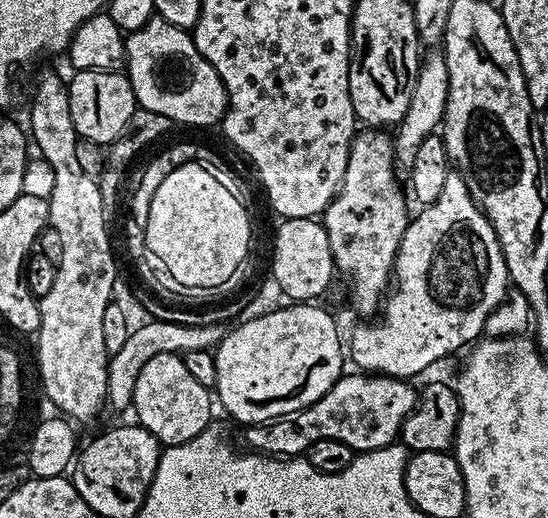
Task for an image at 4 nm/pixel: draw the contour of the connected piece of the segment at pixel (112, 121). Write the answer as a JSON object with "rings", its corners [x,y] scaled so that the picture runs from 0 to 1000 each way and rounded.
{"rings":[[[219,137],[141,139],[135,154],[124,156],[130,230],[150,272],[164,270],[170,278],[197,282],[221,261],[232,243],[239,220],[254,203],[234,145]]]}

